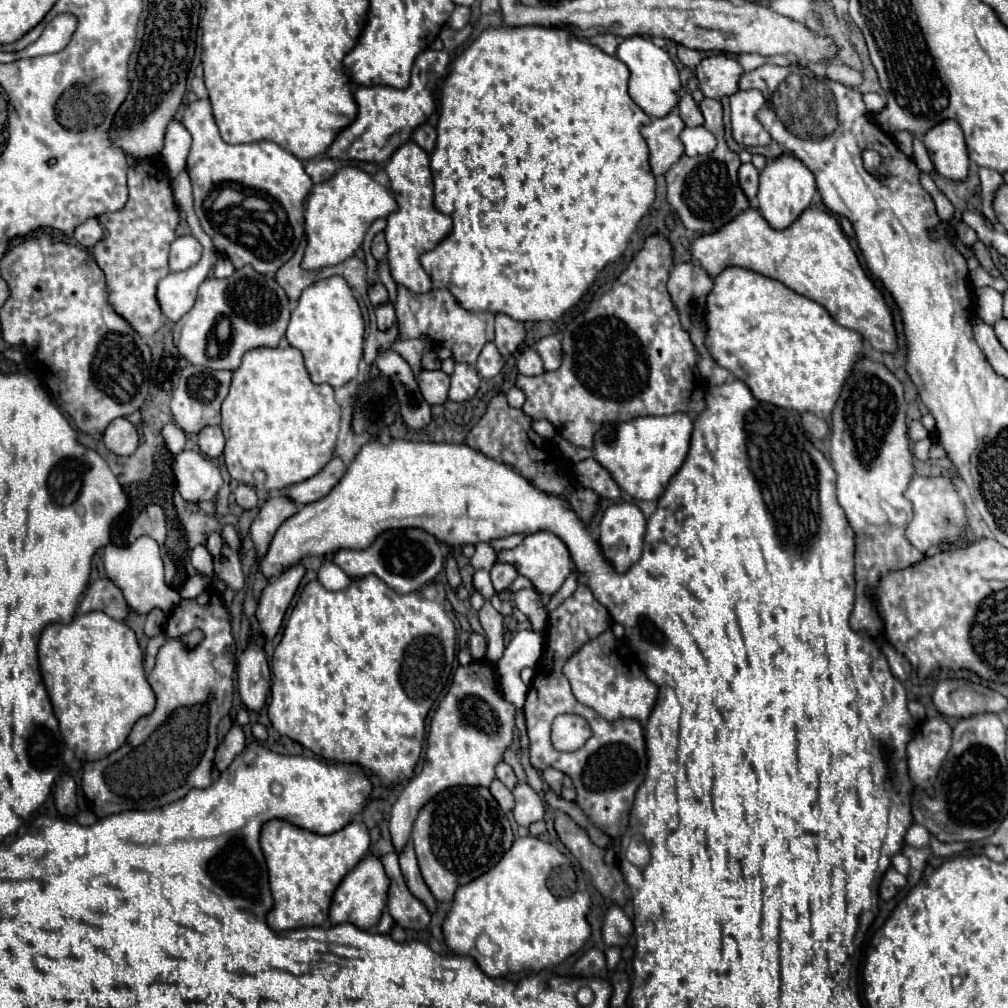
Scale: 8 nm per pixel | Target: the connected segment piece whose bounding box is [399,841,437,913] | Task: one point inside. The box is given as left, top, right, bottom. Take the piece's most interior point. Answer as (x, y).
(407, 860)

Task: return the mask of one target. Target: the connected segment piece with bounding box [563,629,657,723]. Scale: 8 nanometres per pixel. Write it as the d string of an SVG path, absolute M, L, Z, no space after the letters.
M611 629L601 633L597 639L585 643L563 667L563 673L567 675L573 695L579 703L595 709L603 719L607 721L617 721L623 717L637 719L641 723L647 721L647 715L651 713L651 707L655 705L657 699L657 687L651 683L645 675L643 669L633 665L633 669L623 663L619 649L617 649L617 639L613 637Z

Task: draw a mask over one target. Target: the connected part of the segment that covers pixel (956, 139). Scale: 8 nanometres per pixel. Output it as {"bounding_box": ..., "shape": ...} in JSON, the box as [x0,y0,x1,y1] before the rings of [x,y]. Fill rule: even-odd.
{"bounding_box":[923,121,969,181],"shape":[[[943,121],[923,135],[923,143],[931,153],[935,171],[951,181],[965,181],[969,175],[969,155],[963,131],[955,121]]]}

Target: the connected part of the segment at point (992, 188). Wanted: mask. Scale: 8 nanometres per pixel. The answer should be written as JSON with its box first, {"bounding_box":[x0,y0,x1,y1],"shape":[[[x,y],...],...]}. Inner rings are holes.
{"bounding_box":[979,167,1003,221],"shape":[[[985,167],[979,169],[979,177],[981,177],[981,189],[983,189],[983,215],[989,221],[995,221],[993,195],[1003,185],[1003,177],[1001,177],[1001,173],[997,173],[993,169],[985,169]]]}

